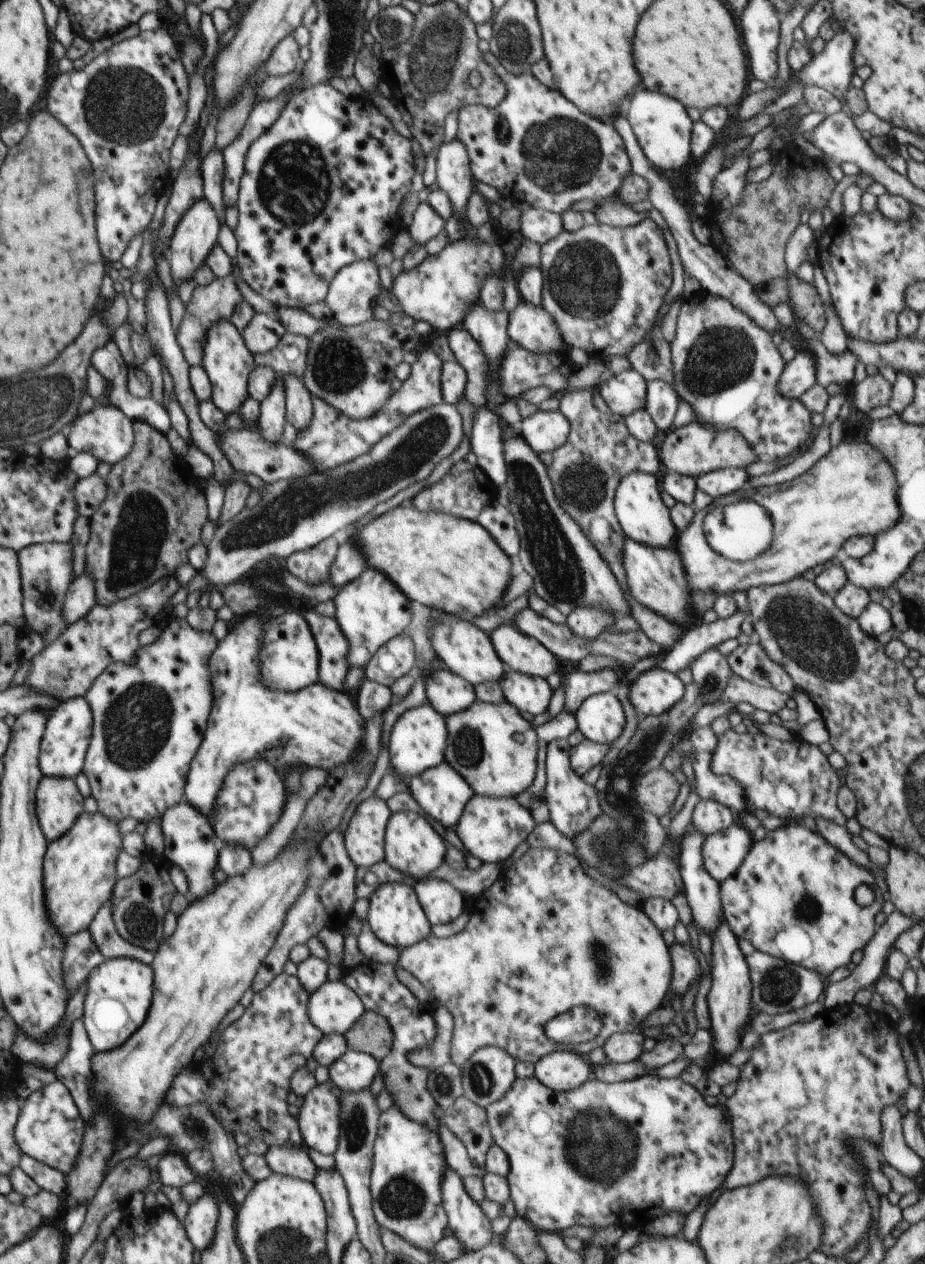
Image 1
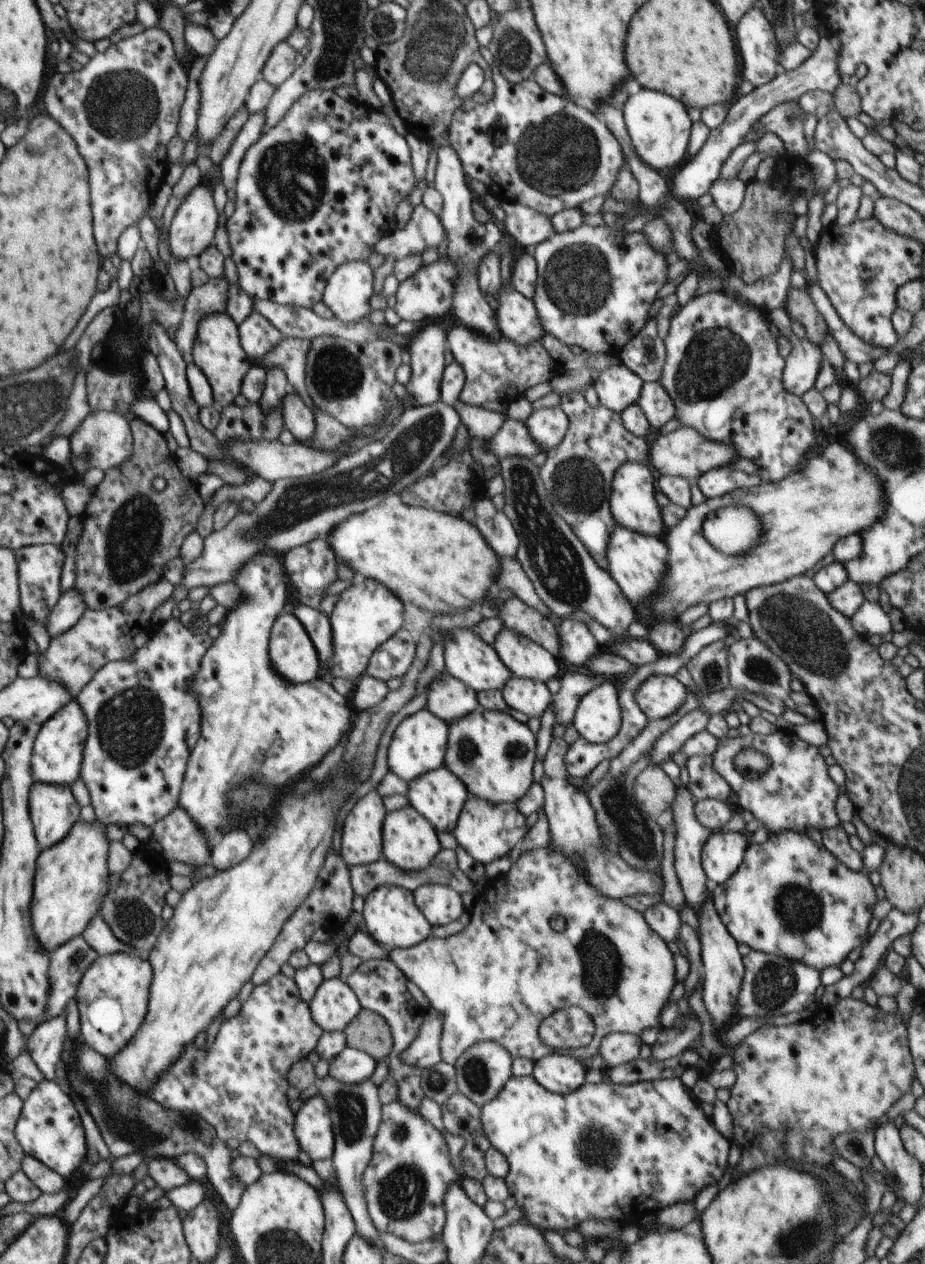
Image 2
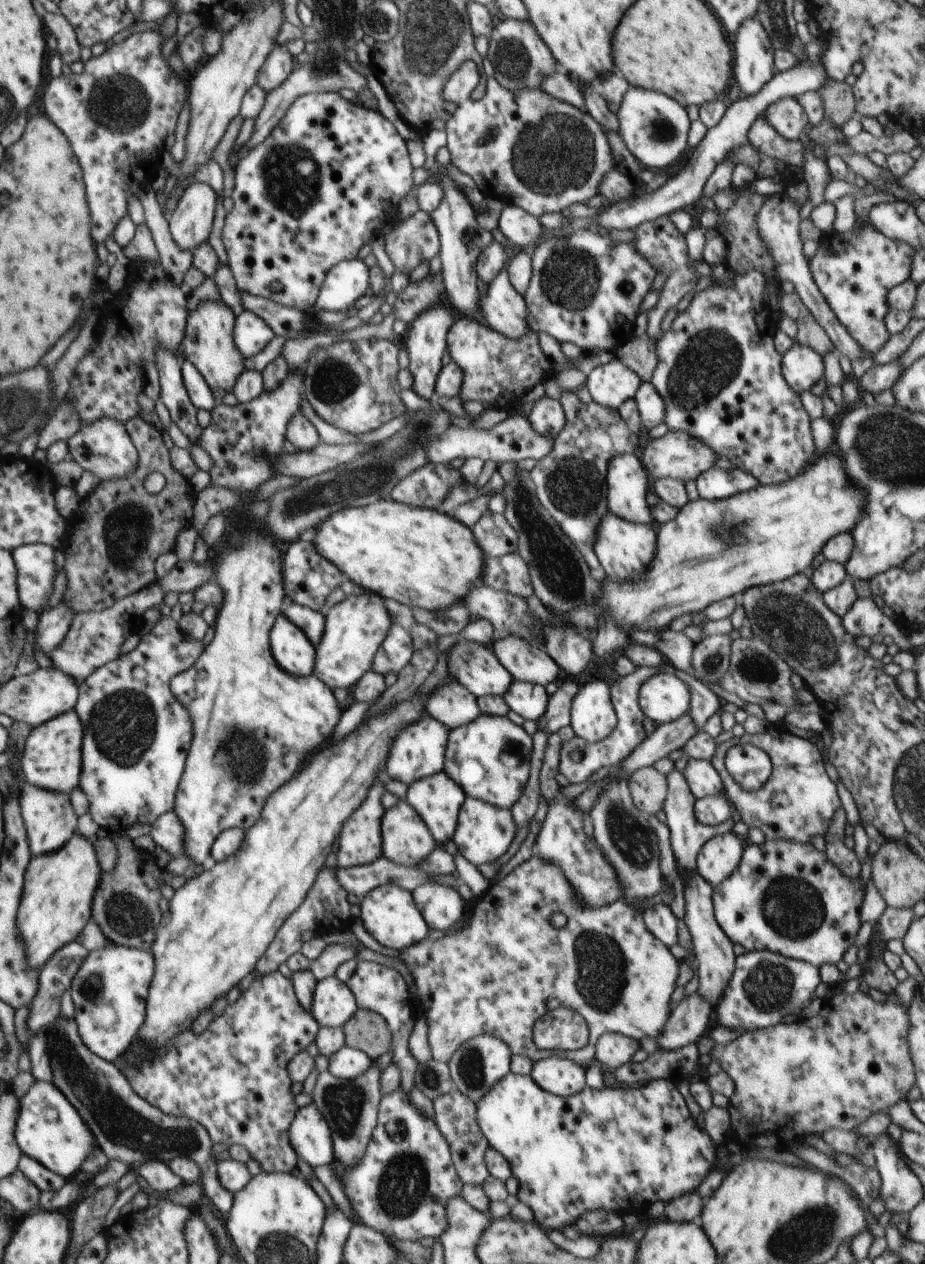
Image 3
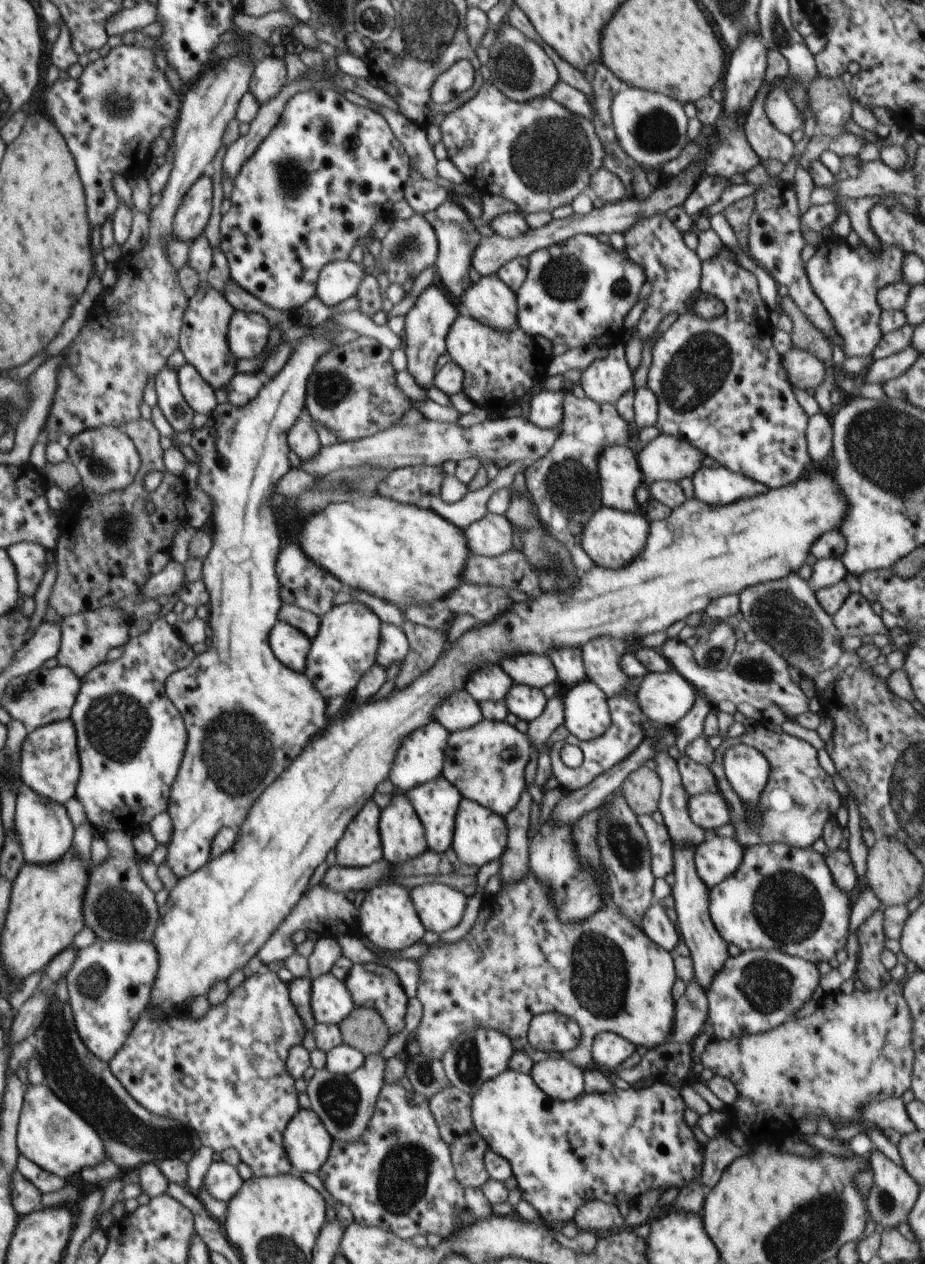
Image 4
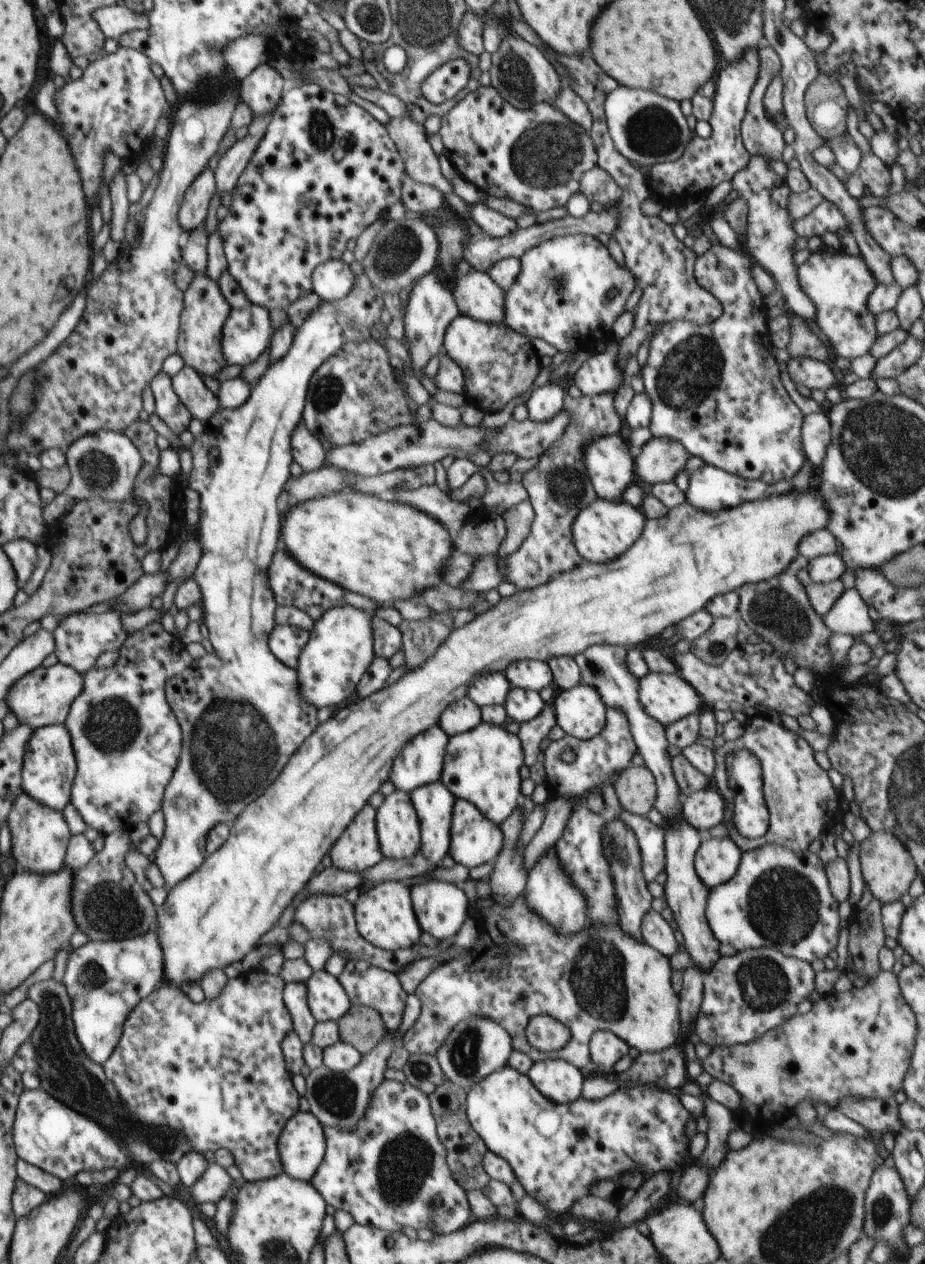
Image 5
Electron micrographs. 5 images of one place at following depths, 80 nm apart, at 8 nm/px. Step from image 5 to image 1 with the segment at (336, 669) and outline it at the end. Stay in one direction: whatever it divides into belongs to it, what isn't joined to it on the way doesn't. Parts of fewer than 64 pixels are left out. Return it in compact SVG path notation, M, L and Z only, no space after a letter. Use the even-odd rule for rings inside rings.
M372 567L340 588L333 601L336 607L335 618L349 642L349 668L366 666L374 653L391 638L402 634L412 620L412 601L391 578Z

